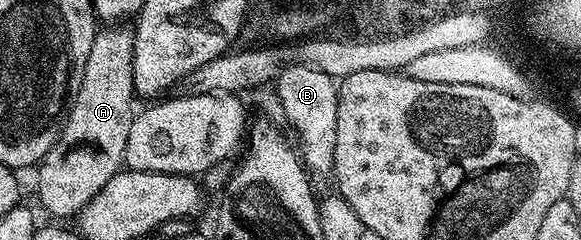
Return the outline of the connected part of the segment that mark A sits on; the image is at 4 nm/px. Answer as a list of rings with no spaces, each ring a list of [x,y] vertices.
[[[116,23],[104,27],[97,32],[94,43],[90,43],[90,55],[86,55],[86,67],[82,75],[82,83],[78,87],[78,95],[74,95],[74,103],[68,112],[68,118],[60,127],[60,137],[50,147],[38,166],[40,174],[36,177],[36,197],[40,205],[49,213],[49,218],[75,218],[110,183],[110,179],[121,172],[124,165],[126,138],[130,136],[130,123],[134,116],[134,32],[127,29],[127,24]]]

